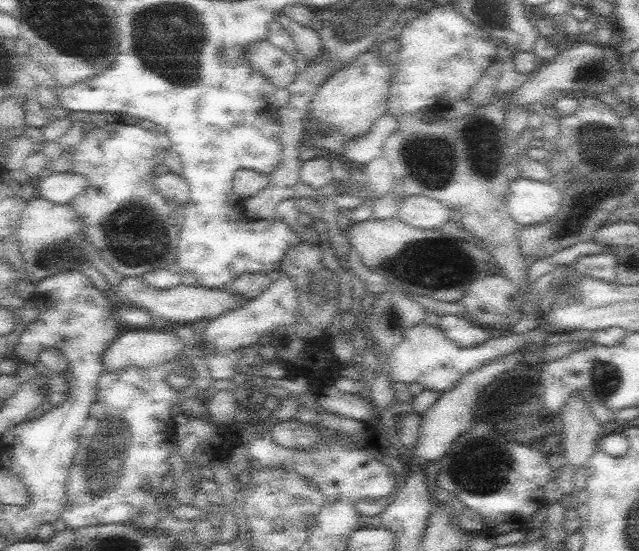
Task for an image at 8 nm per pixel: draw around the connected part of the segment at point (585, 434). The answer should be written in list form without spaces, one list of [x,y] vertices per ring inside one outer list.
[[[577,398],[561,410],[561,438],[563,456],[573,466],[573,470],[585,468],[589,458],[593,456],[595,440],[605,434],[605,428],[595,420],[593,412],[585,404],[585,400]]]

